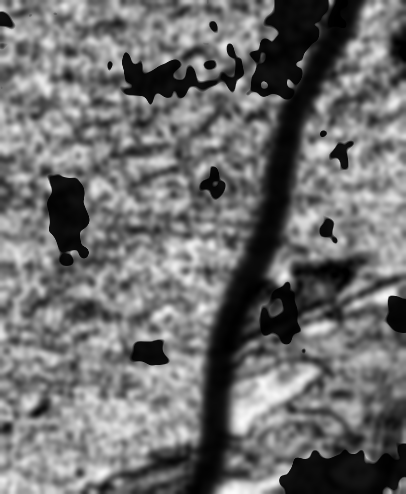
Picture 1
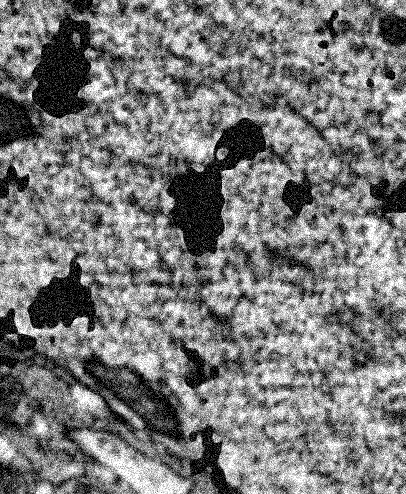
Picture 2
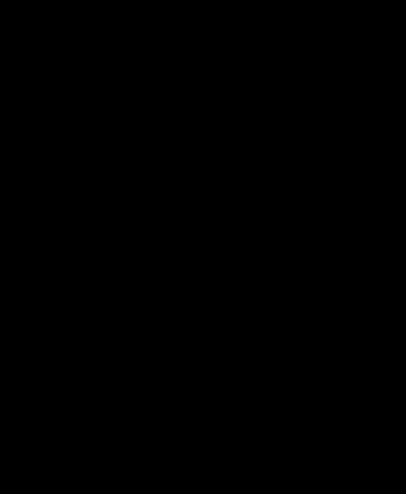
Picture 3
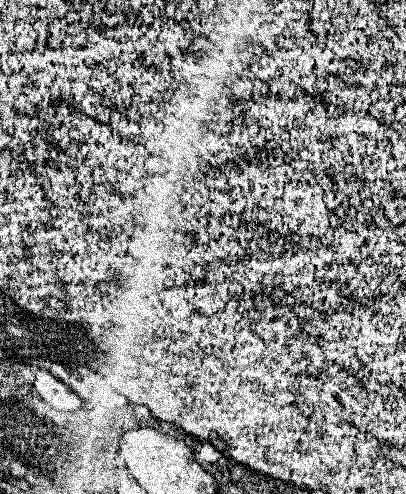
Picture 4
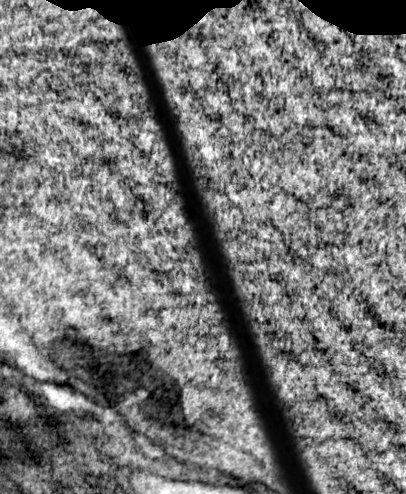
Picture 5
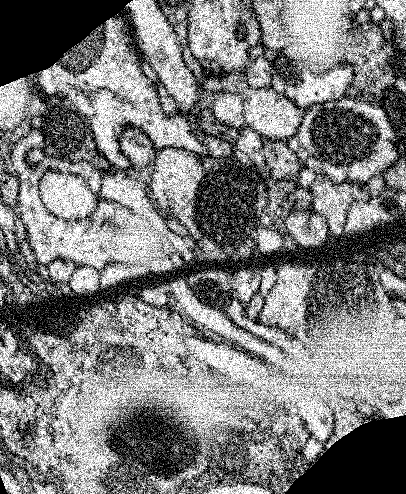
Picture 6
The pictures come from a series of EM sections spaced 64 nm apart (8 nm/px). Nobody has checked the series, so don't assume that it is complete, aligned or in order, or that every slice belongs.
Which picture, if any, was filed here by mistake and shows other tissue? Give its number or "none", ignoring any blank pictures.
6

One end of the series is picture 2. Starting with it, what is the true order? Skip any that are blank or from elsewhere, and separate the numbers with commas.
2, 1, 5, 4

